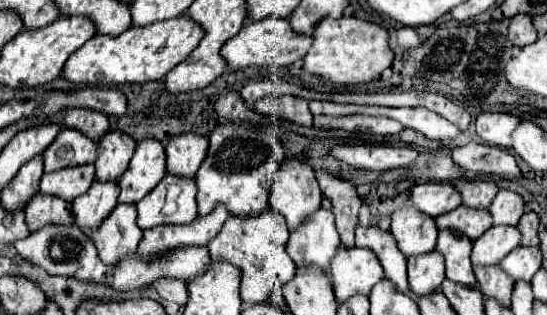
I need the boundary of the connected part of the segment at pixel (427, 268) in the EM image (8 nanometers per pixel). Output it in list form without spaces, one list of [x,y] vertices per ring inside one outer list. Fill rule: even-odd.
[[[429,252],[407,260],[409,288],[415,296],[429,296],[437,292],[445,280],[445,264],[439,252]]]

